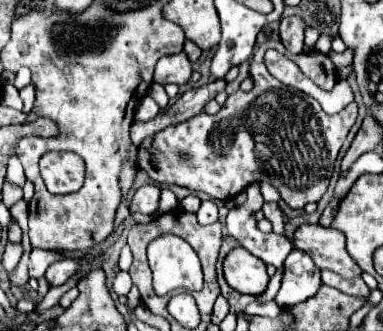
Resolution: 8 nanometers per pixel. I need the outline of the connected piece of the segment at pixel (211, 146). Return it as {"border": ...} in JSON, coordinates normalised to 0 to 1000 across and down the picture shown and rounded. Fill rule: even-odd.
{"border":[[[700,118],[689,136],[679,136],[679,148],[658,172],[653,233],[663,239],[663,269],[648,281],[627,275],[627,281],[601,287],[590,299],[580,335],[564,347],[522,341],[480,372],[444,378],[433,390],[423,390],[418,402],[376,420],[376,432],[366,438],[366,468],[360,468],[366,511],[376,511],[413,553],[454,553],[470,565],[491,565],[501,577],[533,577],[554,601],[606,601],[627,577],[637,577],[653,553],[695,547],[695,553],[715,559],[726,571],[726,583],[736,589],[736,601],[768,631],[789,631],[809,607],[836,607],[836,595],[856,571],[856,547],[867,535],[867,511],[872,511],[883,456],[930,366],[935,323],[919,305],[909,323],[898,323],[877,347],[846,341],[825,299],[815,299],[809,287],[799,287],[789,275],[762,275],[762,263],[736,257],[726,239],[715,239],[700,221],[695,196],[689,196],[689,160],[700,148],[721,148],[736,166],[747,166],[752,178],[762,178],[789,208],[789,221],[804,227],[804,239],[815,239],[830,263],[872,263],[883,233],[877,233],[872,196],[867,190],[862,190],[862,202],[851,196],[851,184],[862,184],[851,166],[841,166],[841,160],[752,166],[752,154],[742,148],[742,136],[731,124]],[[611,353],[632,353],[632,372],[616,390],[616,402],[611,402],[611,378],[606,378]],[[475,462],[486,462],[491,480],[475,480],[470,474]]]}

